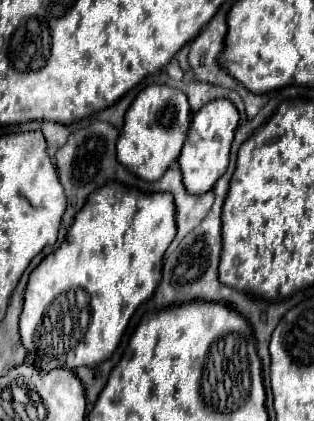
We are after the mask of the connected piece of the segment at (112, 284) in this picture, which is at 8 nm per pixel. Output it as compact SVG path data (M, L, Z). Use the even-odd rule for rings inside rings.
M106 182L98 192L90 194L84 208L76 214L72 228L60 248L48 254L38 268L32 270L24 310L20 316L20 336L34 364L48 372L52 368L98 366L116 350L134 310L152 298L162 278L162 256L176 236L176 208L170 194L144 194L118 182Z

